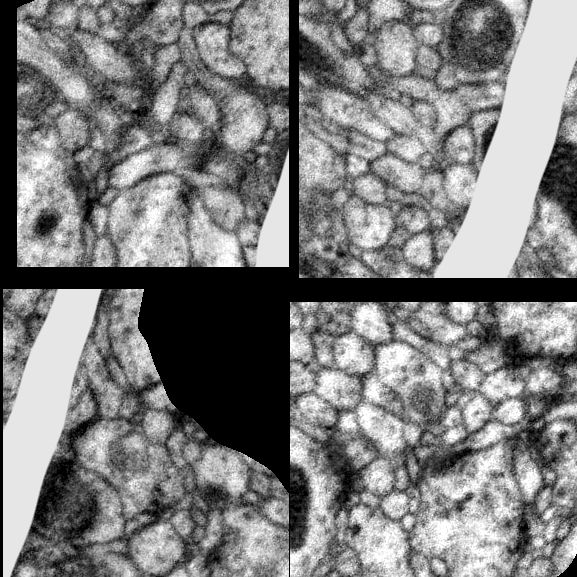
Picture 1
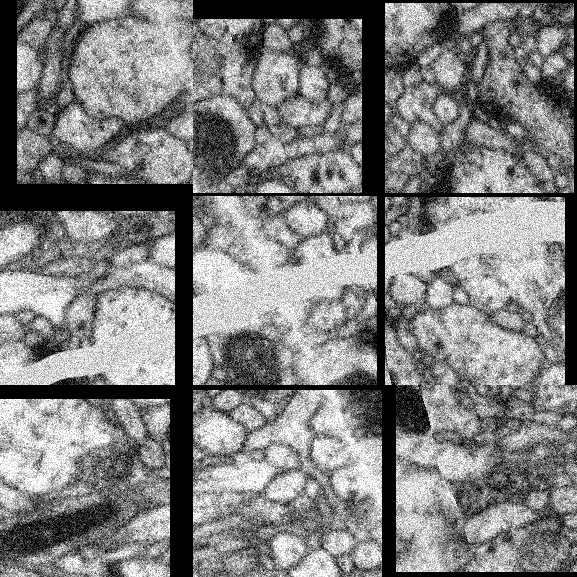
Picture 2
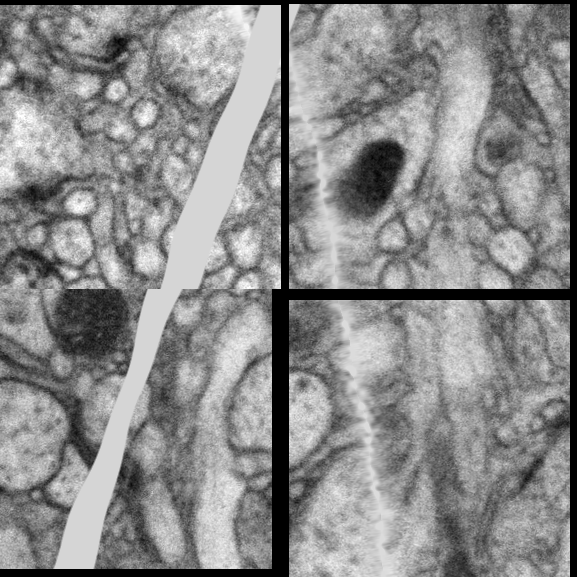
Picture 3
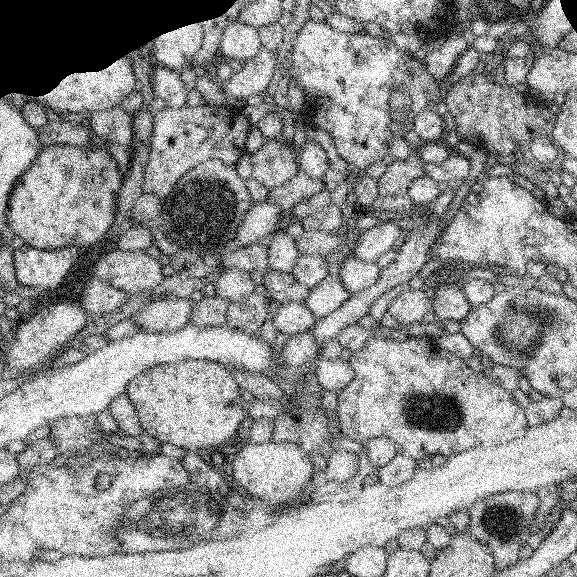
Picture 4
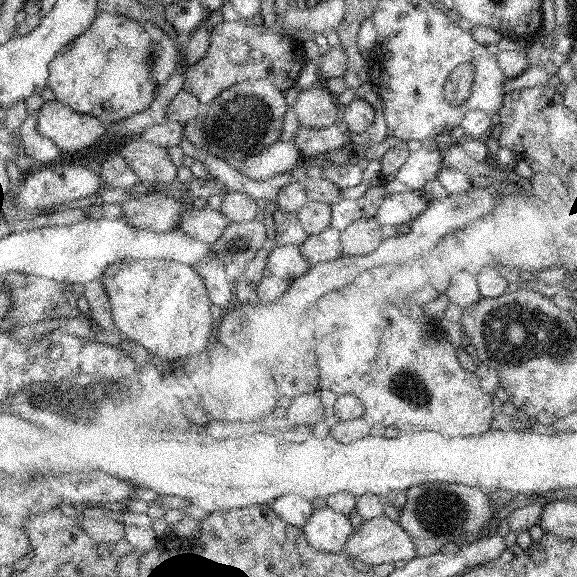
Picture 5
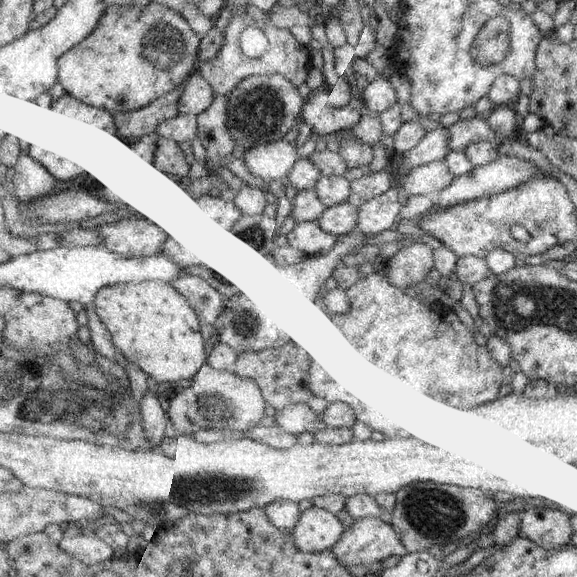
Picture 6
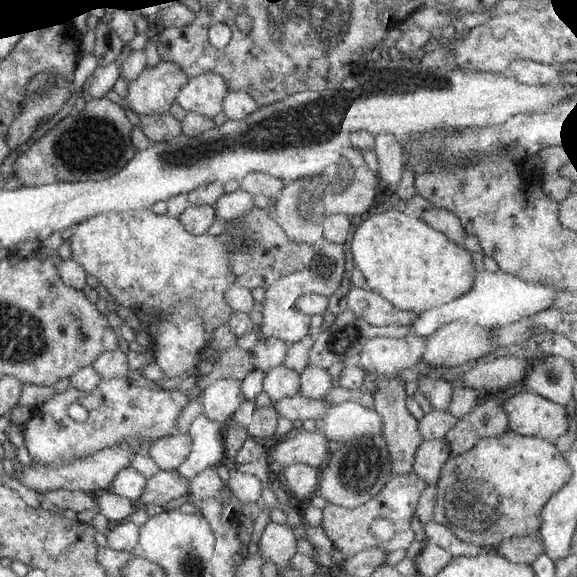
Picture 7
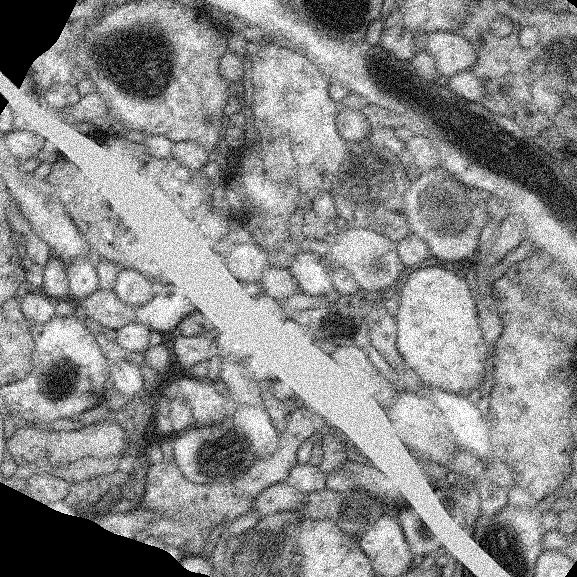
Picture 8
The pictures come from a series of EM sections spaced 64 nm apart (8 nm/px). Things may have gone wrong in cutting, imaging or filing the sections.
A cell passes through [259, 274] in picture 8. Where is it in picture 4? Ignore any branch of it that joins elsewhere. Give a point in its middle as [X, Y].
[358, 275]

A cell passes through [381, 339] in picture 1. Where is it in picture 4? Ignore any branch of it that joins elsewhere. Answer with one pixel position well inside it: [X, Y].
[284, 255]

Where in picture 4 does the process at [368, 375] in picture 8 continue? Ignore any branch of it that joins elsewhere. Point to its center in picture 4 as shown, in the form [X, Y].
[210, 311]

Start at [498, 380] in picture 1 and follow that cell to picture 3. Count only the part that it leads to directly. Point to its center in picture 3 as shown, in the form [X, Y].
[119, 126]

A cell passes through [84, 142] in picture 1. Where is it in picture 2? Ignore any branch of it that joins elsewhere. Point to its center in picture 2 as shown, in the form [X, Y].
[5, 329]

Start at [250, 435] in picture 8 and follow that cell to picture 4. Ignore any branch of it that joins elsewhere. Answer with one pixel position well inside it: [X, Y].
[262, 216]

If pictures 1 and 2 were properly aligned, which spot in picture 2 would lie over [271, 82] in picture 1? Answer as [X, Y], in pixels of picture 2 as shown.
[153, 107]

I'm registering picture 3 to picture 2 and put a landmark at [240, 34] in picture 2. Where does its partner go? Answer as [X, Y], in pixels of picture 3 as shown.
[27, 276]

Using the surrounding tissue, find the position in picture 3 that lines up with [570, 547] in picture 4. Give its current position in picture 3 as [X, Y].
[557, 94]

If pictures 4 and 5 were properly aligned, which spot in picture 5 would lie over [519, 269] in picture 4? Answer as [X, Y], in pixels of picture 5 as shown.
[535, 277]

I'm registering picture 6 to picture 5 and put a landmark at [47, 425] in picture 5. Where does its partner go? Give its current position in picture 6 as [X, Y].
[48, 434]

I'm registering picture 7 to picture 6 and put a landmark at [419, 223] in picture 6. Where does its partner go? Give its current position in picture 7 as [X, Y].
[174, 401]

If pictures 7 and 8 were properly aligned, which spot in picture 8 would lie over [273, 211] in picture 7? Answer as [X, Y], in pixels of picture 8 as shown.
[409, 180]

